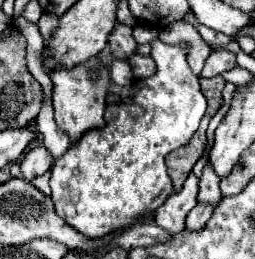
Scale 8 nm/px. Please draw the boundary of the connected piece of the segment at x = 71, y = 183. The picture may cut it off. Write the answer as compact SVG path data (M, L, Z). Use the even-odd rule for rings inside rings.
M161 40L151 42L151 58L157 64L157 72L145 80L139 80L135 96L129 96L117 104L109 104L105 110L105 126L89 130L79 144L71 146L51 170L51 200L57 216L61 216L71 228L87 238L103 238L117 230L131 228L149 212L155 212L167 196L173 192L171 178L167 174L165 156L187 144L207 110L207 99L201 92L199 79L187 66L185 44L165 44Z

